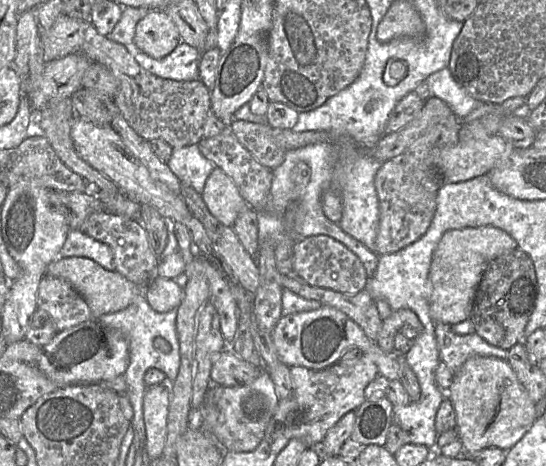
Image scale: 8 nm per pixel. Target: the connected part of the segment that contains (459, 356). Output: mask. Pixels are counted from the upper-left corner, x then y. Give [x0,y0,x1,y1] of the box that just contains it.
[435,323,508,373]

